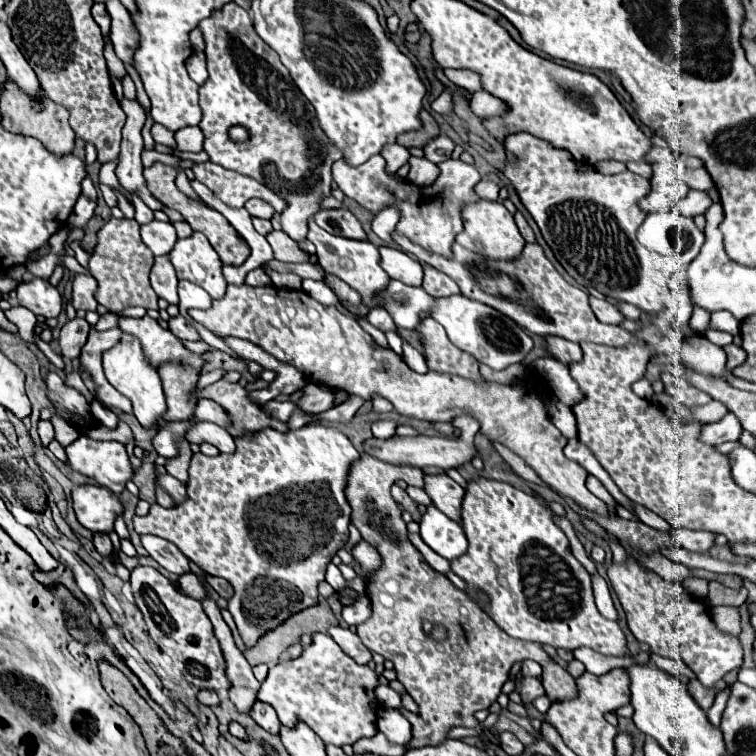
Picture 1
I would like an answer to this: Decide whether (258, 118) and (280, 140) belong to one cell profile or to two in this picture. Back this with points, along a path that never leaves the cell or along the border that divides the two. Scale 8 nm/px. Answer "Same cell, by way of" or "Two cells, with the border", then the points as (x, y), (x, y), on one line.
Same cell, by way of (274, 126)

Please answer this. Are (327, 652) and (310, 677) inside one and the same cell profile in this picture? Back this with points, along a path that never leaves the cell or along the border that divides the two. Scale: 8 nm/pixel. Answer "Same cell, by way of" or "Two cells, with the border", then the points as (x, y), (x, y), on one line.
Same cell, by way of (319, 670)

